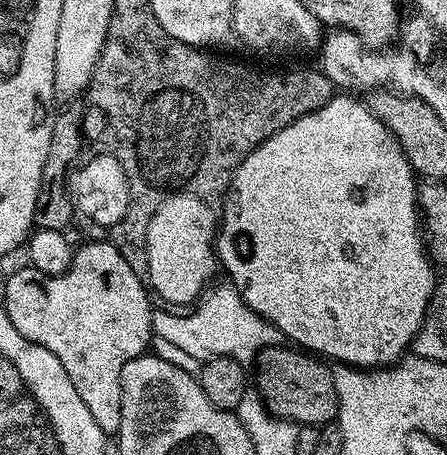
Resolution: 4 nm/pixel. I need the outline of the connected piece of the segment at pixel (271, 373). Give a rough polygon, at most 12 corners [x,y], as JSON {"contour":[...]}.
{"contour":[[302,349],[259,352],[253,382],[276,418],[338,419],[332,367]]}

